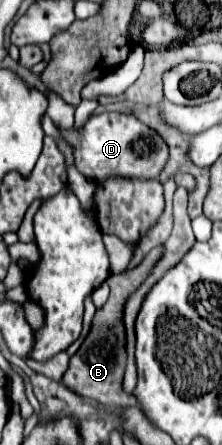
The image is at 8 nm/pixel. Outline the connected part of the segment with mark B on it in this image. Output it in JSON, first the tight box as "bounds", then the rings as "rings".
{"bounds":[62,246,162,408],"rings":[[[162,246],[152,248],[136,268],[110,276],[110,298],[106,306],[96,312],[92,332],[88,334],[76,356],[72,356],[70,368],[62,378],[64,386],[70,388],[72,392],[84,398],[92,398],[94,402],[104,406],[116,406],[116,408],[136,406],[136,398],[132,398],[132,394],[126,394],[122,390],[122,374],[126,366],[126,348],[124,348],[126,340],[124,340],[124,326],[120,326],[120,302],[124,302],[124,298],[128,298],[128,294],[132,294],[132,290],[136,290],[140,282],[144,282],[144,278],[150,274],[152,266],[156,264],[156,258],[160,258],[160,250]]]}

